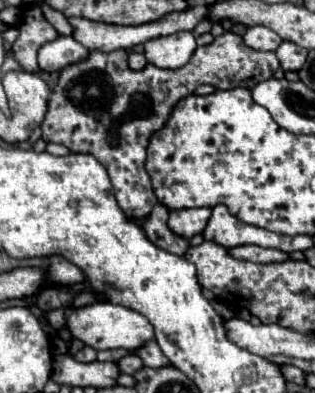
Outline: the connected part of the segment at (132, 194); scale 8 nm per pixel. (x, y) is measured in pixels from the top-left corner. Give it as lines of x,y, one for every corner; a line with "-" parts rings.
227,31
219,37
215,37
215,41
211,45
197,47
191,61
187,65
179,67
177,71
159,69
155,65
147,65
141,71
133,71
127,65
127,51
123,51
123,49
111,51
111,53
93,51
87,61
67,65
67,69
63,69
59,73
59,81
57,81
53,95
51,95
51,101
49,101
49,113
41,125
43,141
45,143
61,143
73,153
93,155
107,169
107,173
111,177
113,191
115,191
115,199
117,199
121,211
127,217
147,217
151,213
153,205
157,203
149,173
145,169
147,145
149,145
151,135
165,127
175,105
183,97
191,95
203,83
213,85
215,89
235,89
235,87
253,89
261,81
271,79
277,69
279,69
279,59
275,53
255,51
255,49
247,47
243,43
243,37
233,33
233,31

